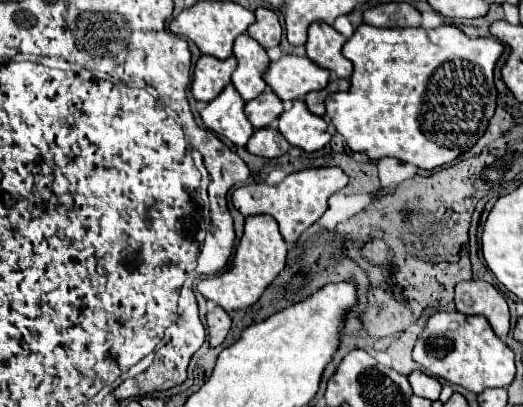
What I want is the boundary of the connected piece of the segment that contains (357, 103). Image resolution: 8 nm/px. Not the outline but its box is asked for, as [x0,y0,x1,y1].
[325,24,503,170]

